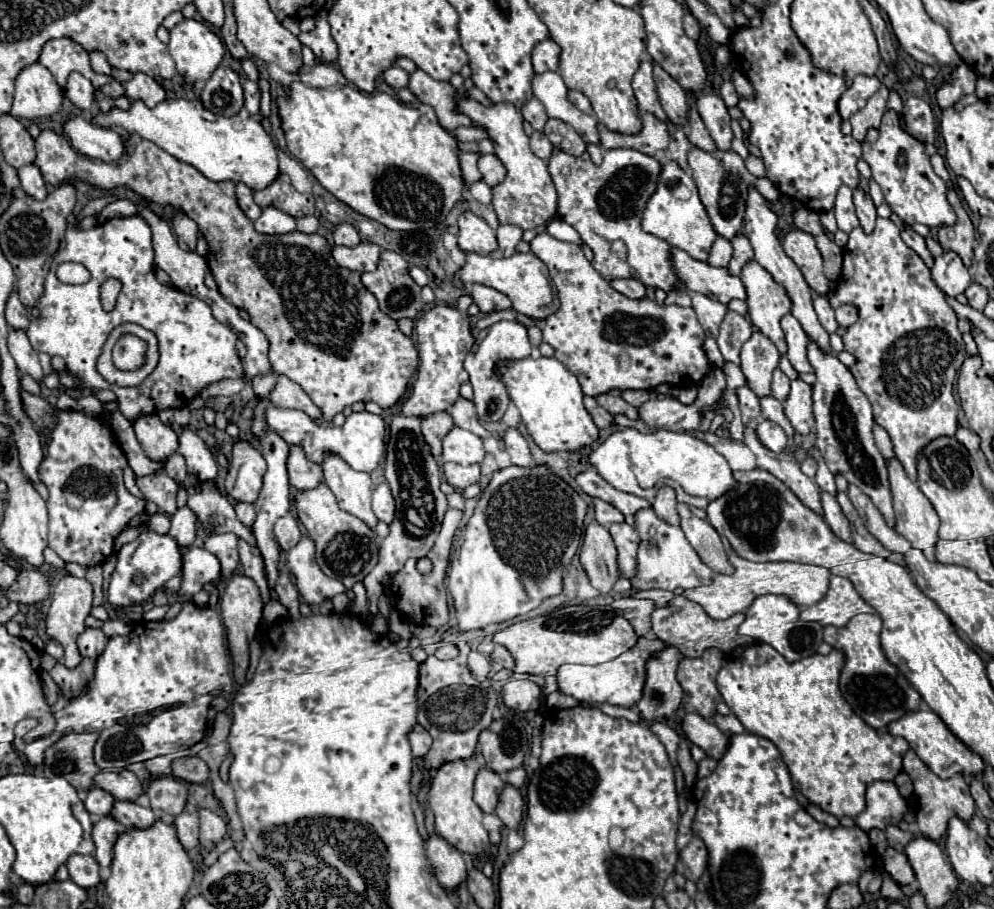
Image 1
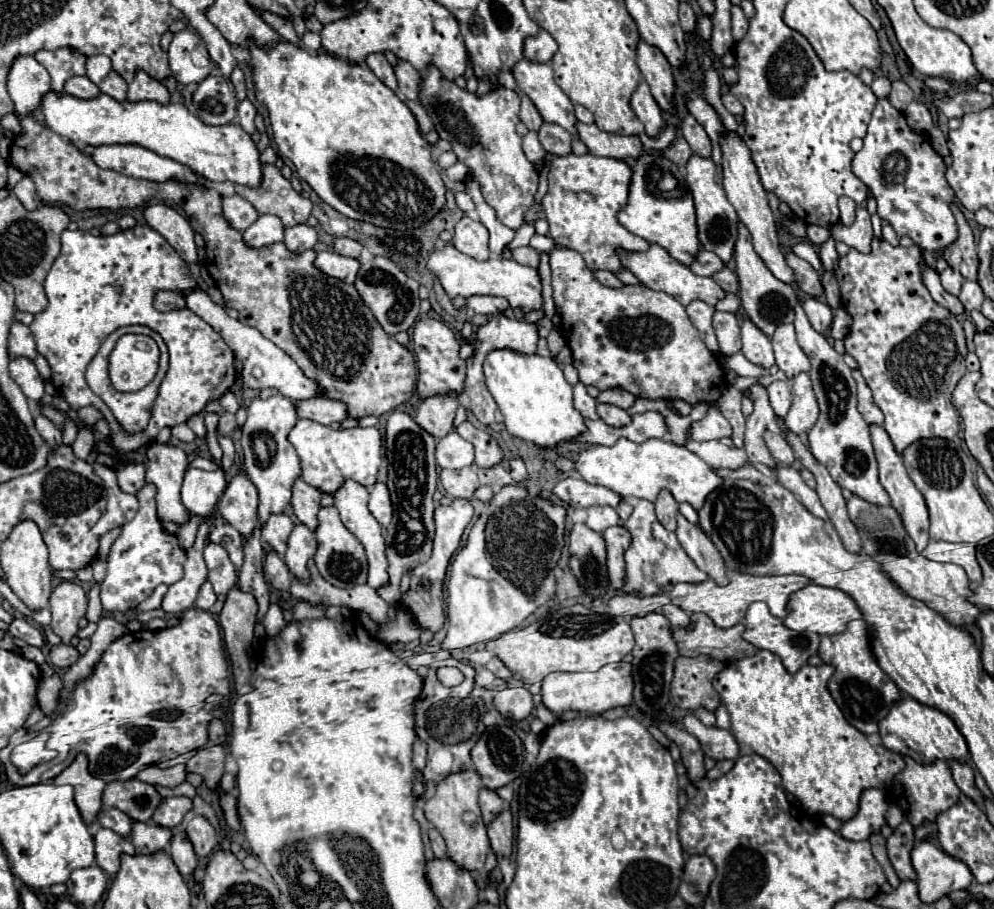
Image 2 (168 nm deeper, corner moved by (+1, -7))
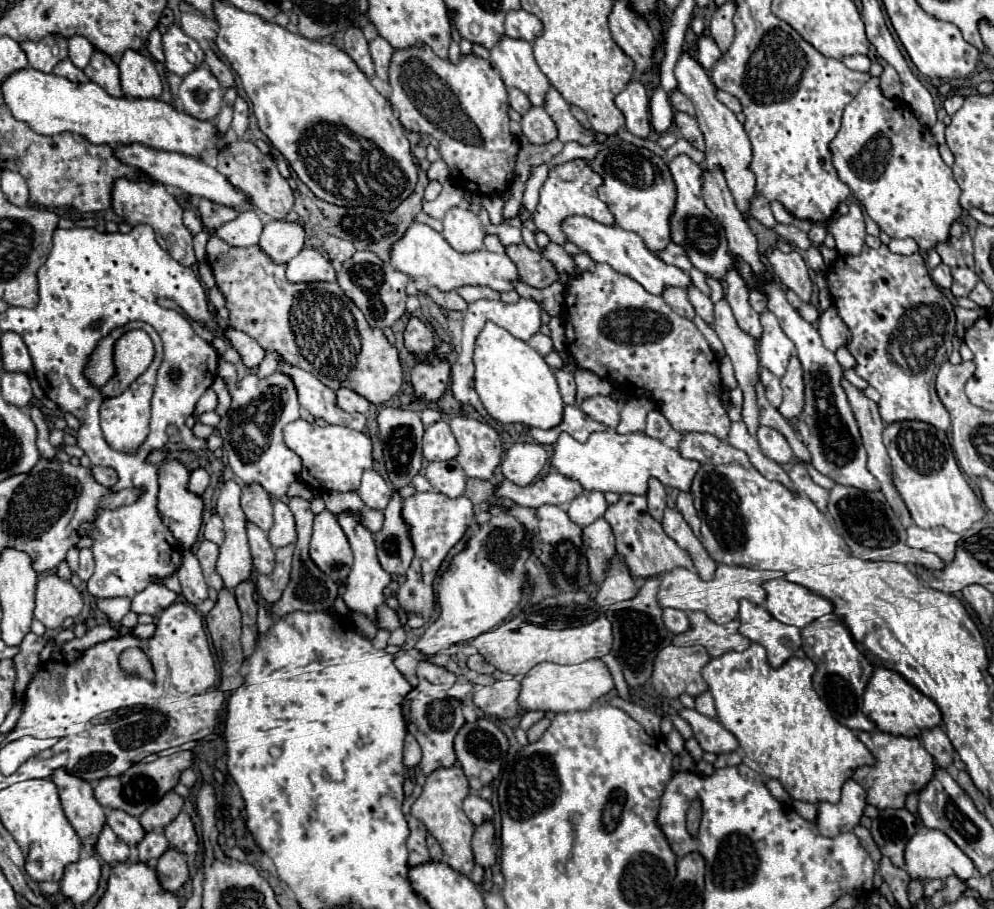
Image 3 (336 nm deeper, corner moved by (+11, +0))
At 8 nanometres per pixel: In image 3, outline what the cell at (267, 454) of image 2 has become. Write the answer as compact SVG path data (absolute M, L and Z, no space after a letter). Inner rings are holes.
M281 372L263 380L249 374L231 390L231 398L229 416L221 418L221 424L217 426L223 436L223 448L229 454L227 462L231 470L243 484L263 486L271 498L285 496L289 486L297 480L297 472L301 472L299 456L283 444L281 436L283 426L299 418L299 402L293 382Z

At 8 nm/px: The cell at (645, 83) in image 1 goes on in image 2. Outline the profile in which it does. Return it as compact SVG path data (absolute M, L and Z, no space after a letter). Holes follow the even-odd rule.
M641 81L641 85L637 87L637 91L631 97L631 109L635 111L635 115L641 119L641 123L645 125L645 133L649 137L657 137L661 127L663 127L663 117L661 117L661 109L657 105L657 101L653 99L649 85L645 81Z

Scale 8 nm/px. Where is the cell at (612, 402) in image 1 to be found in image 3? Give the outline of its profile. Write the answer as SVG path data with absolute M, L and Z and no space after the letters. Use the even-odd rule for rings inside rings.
M609 396L585 398L579 408L587 416L591 416L597 422L603 422L609 428L615 428L619 424L619 410L621 410L621 406L613 398L609 398Z

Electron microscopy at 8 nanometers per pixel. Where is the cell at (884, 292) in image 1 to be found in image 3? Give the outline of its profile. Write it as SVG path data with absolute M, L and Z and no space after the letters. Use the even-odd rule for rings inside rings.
M885 244L877 250L865 246L857 256L839 256L829 272L827 272L827 286L833 304L839 310L841 320L851 330L851 342L847 350L855 358L855 372L871 384L879 394L879 414L885 424L903 422L903 420L921 420L939 430L947 430L951 420L945 406L939 402L935 392L935 376L939 366L949 360L953 350L953 336L955 336L955 312L953 304L935 288L927 264L919 252L911 256L893 254Z

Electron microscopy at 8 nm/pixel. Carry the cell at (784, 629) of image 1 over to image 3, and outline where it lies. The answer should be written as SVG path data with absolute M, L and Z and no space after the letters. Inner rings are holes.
M741 600L739 620L739 634L747 636L751 642L761 644L767 650L767 658L773 668L779 668L785 660L793 658L801 648L801 630L781 624L763 606Z

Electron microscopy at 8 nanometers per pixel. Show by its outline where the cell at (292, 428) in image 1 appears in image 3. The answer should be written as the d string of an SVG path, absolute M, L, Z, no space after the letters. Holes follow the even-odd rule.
M303 418L289 422L283 428L285 446L291 448L295 454L299 454L303 462L301 480L309 484L315 492L347 492L357 490L361 484L361 476L365 470L371 470L373 458L371 458L371 438L365 432L351 430L347 426L317 426Z

